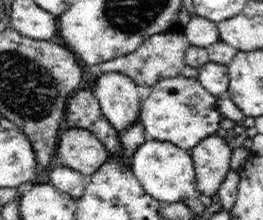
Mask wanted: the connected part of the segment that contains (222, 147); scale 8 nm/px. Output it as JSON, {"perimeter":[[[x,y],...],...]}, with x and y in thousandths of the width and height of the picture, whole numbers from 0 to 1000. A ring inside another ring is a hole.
{"perimeter":[[[817,609],[760,641],[719,691],[738,732],[757,882],[798,895],[829,886],[871,777],[882,677],[852,627]]]}

